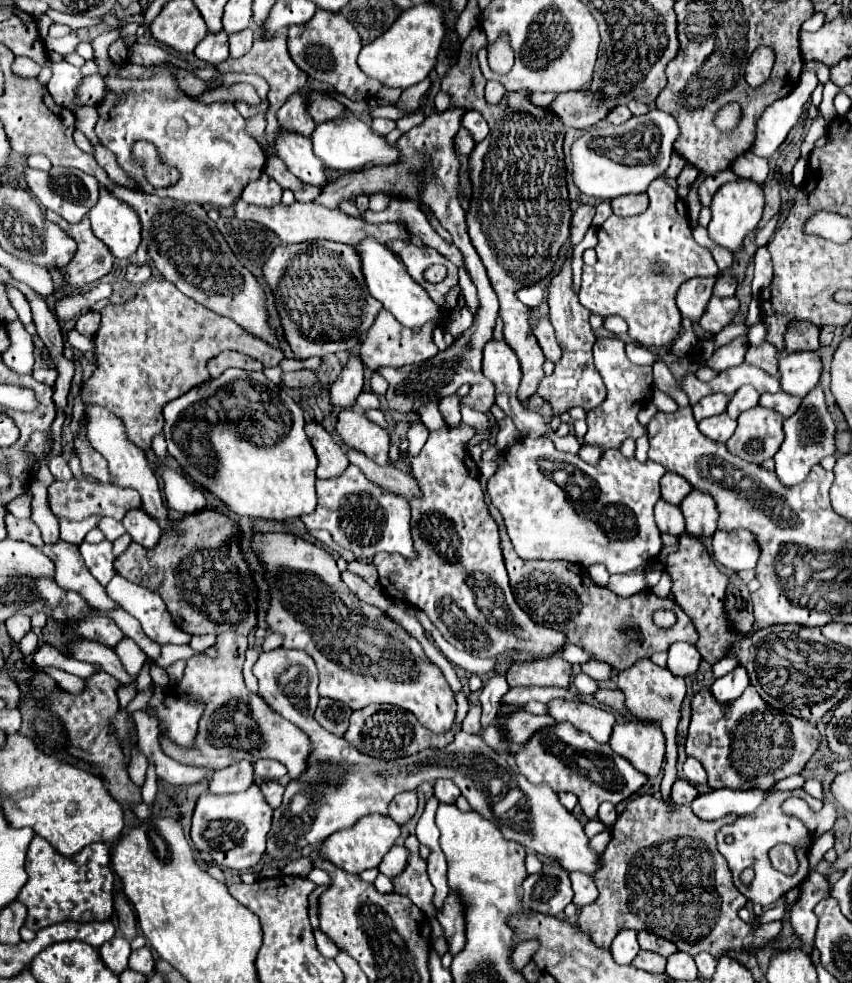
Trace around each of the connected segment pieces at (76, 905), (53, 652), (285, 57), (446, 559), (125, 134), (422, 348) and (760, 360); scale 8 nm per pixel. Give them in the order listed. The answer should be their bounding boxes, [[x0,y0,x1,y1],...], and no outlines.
[[17,835,113,931],[33,643,99,677],[217,35,307,148],[373,423,565,661],[95,71,265,209],[361,309,437,371],[745,343,779,377]]

